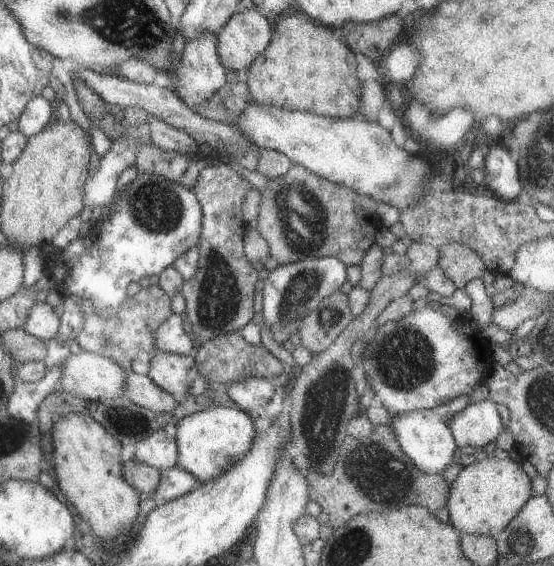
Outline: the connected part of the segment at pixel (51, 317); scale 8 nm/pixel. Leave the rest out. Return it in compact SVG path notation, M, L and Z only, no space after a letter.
M38 302L25 318L22 329L27 334L48 342L57 335L59 327L60 318L56 315L54 308L49 304Z

